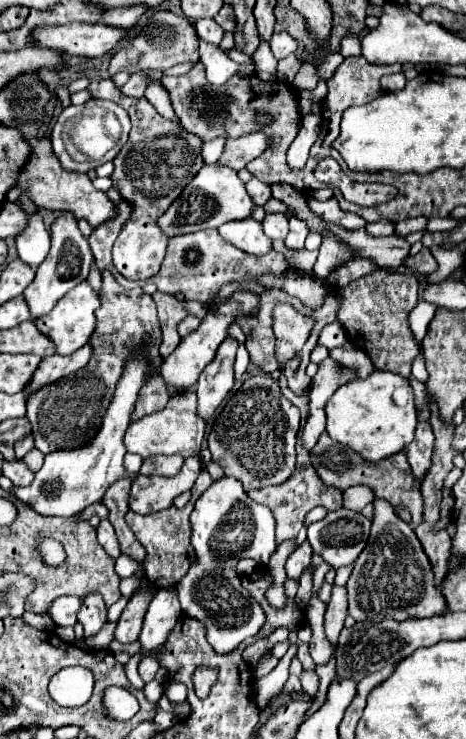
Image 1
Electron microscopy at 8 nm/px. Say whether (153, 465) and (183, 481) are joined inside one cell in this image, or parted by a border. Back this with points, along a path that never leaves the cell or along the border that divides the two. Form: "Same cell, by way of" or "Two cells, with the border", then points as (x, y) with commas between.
Two cells, with the border (138, 474), (146, 476), (157, 475), (168, 478), (174, 477), (182, 469), (183, 463), (185, 462), (185, 458)

